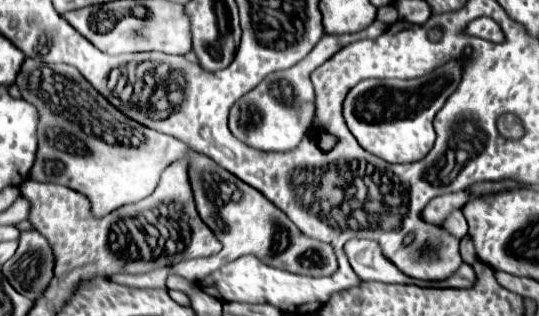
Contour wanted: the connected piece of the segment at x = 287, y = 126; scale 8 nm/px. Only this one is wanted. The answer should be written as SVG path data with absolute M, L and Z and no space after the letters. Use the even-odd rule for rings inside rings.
M373 21L369 27L365 27L363 31L357 31L357 33L325 35L303 61L299 61L297 65L293 65L285 71L265 77L265 81L261 81L253 91L249 91L231 109L231 115L229 115L231 133L239 141L243 141L249 147L255 147L259 151L285 153L285 151L295 149L299 145L299 141L315 127L315 89L309 81L309 75L319 65L323 65L329 57L333 57L343 45L349 45L353 41L359 41L365 37L379 37L385 29L387 29L385 23Z

